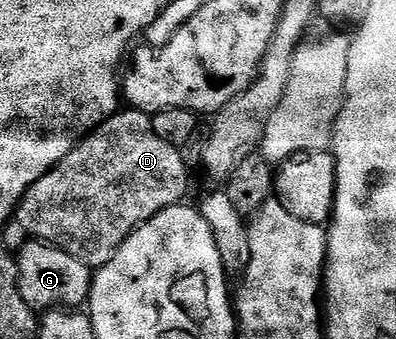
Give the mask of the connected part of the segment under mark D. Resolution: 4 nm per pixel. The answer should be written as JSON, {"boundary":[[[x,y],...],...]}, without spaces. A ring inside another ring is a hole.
{"boundary":[[[123,108],[111,115],[110,118],[104,119],[99,126],[95,127],[90,134],[84,134],[82,138],[76,142],[73,149],[67,155],[52,167],[51,170],[45,172],[31,187],[25,192],[23,199],[19,201],[19,209],[17,211],[17,221],[26,228],[28,235],[32,239],[41,242],[50,242],[53,246],[60,246],[65,252],[69,252],[69,256],[73,256],[77,260],[81,260],[85,265],[92,268],[104,266],[104,264],[115,255],[115,250],[134,230],[141,224],[145,224],[153,216],[157,216],[157,212],[161,212],[169,206],[178,206],[184,201],[183,198],[187,194],[187,162],[183,159],[183,154],[176,143],[165,140],[161,136],[157,136],[157,132],[151,123],[152,115],[144,114],[142,110],[134,108]]]}

